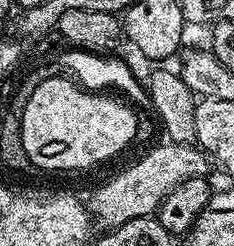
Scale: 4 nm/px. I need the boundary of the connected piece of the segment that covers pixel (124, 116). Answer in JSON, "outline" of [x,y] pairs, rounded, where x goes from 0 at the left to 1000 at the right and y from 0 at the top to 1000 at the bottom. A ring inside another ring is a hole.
{"outline":[[[269,305],[179,329],[175,346],[141,366],[141,394],[124,398],[120,423],[107,427],[90,492],[90,557],[103,565],[128,675],[171,679],[184,695],[355,695],[368,679],[406,679],[419,663],[517,626],[573,573],[577,545],[594,533],[594,484],[521,398],[470,394],[470,382],[427,378],[419,366],[376,366],[342,350],[316,317]]]}

